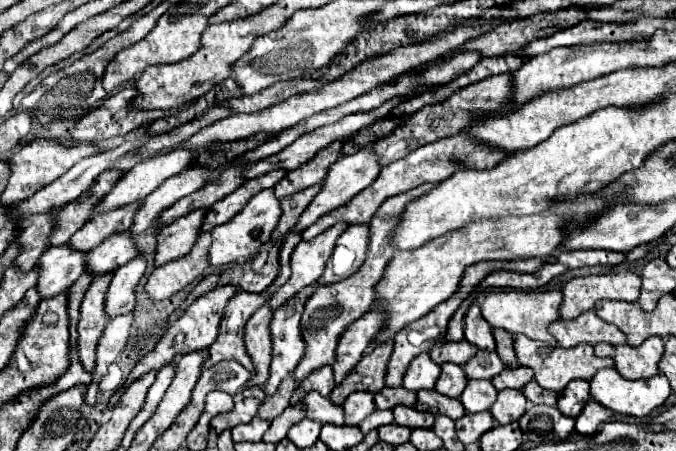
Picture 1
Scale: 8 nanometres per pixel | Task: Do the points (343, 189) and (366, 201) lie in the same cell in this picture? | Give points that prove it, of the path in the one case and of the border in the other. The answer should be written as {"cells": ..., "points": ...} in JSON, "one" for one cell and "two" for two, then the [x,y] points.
{"cells":"two","points":[[318,220],[321,216],[327,215],[327,212],[342,208],[356,195],[359,195],[359,192],[367,189],[377,179],[382,169]]}

